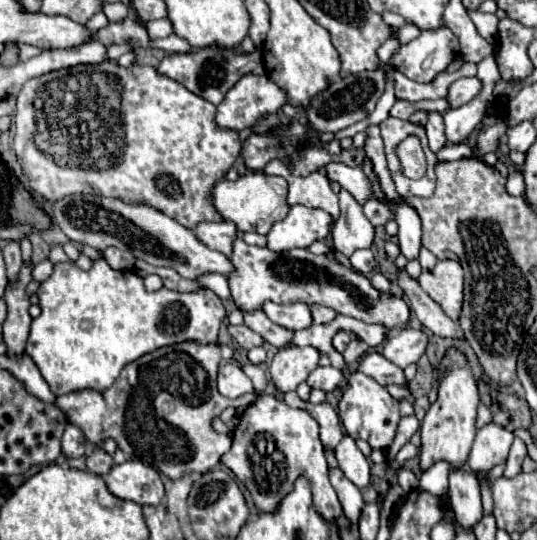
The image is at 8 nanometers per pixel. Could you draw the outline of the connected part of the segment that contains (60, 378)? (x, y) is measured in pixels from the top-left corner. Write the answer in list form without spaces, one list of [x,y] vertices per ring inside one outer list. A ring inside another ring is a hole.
[[[94,259],[88,271],[78,269],[72,261],[56,263],[54,273],[40,285],[36,295],[44,303],[40,303],[42,313],[32,321],[26,353],[38,365],[54,395],[64,395],[78,389],[104,391],[118,379],[126,363],[166,345],[176,345],[182,341],[194,341],[200,345],[216,343],[220,325],[226,317],[222,299],[210,289],[180,293],[162,287],[150,293],[136,271],[112,269],[104,259]]]

